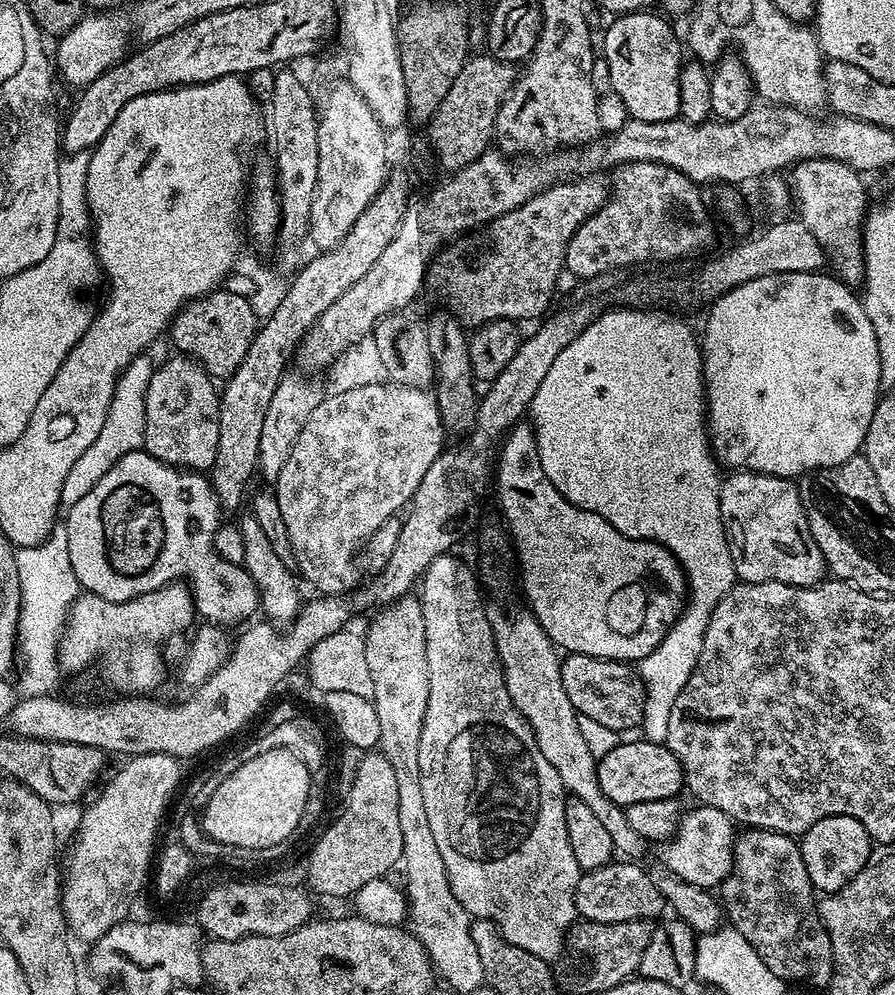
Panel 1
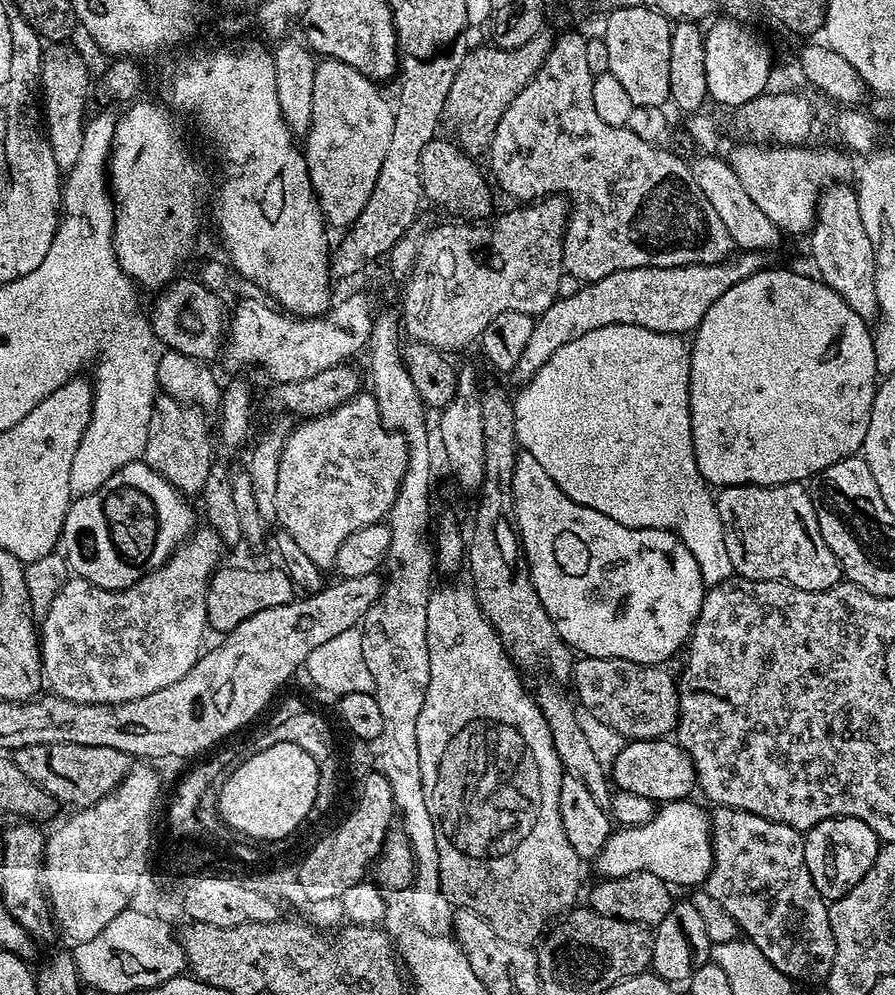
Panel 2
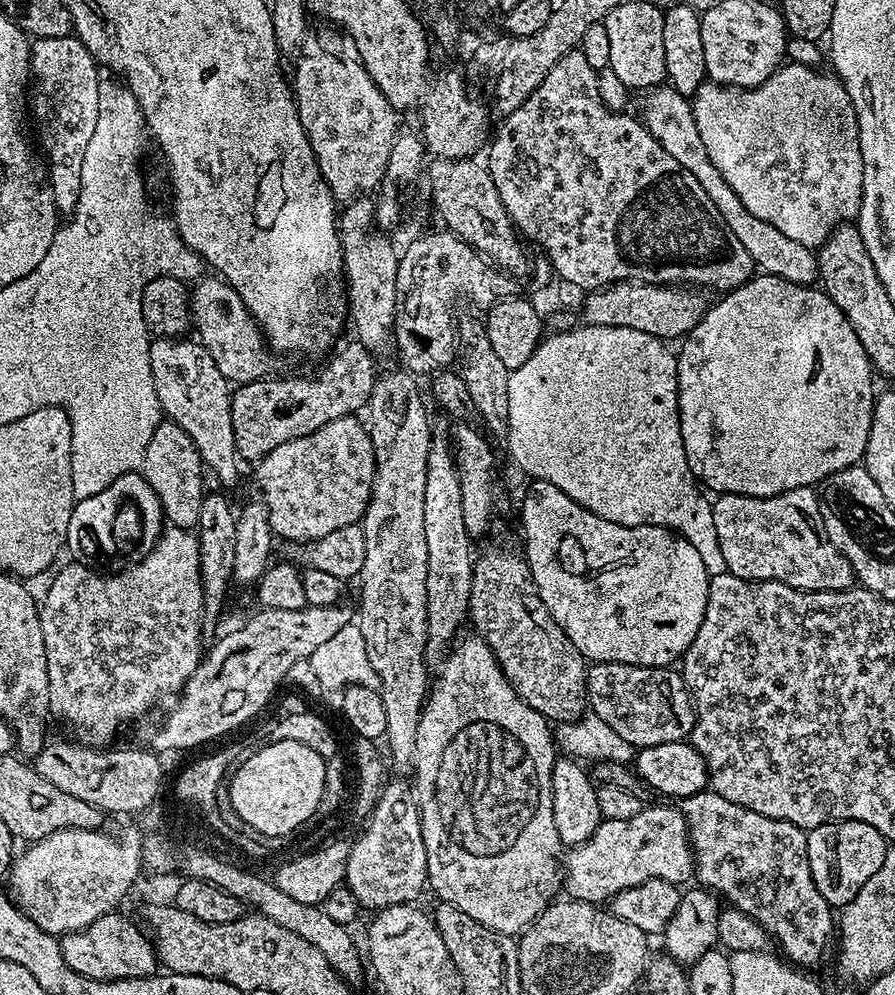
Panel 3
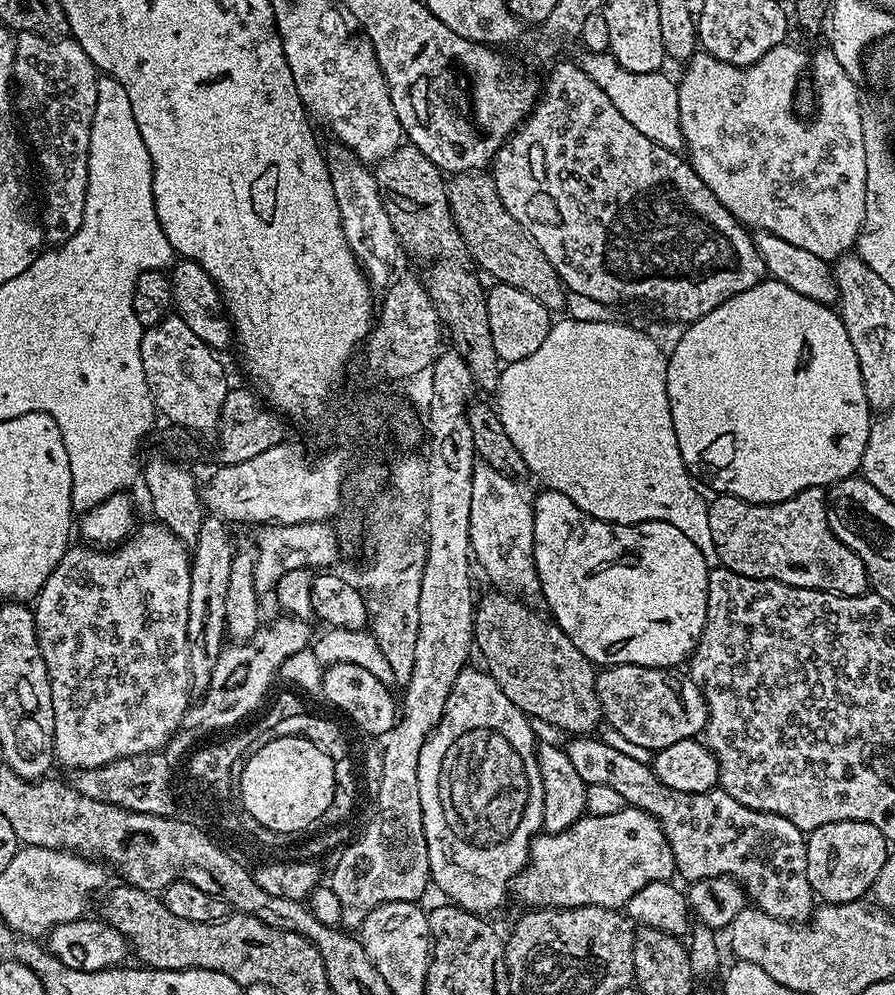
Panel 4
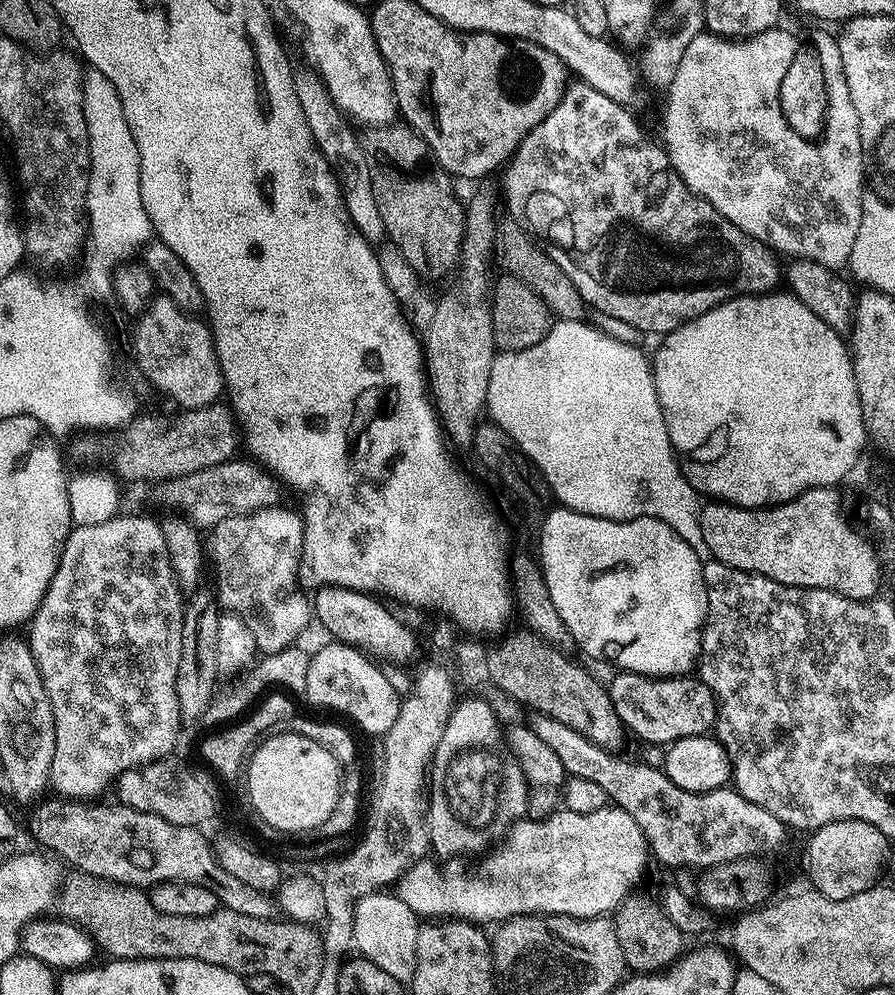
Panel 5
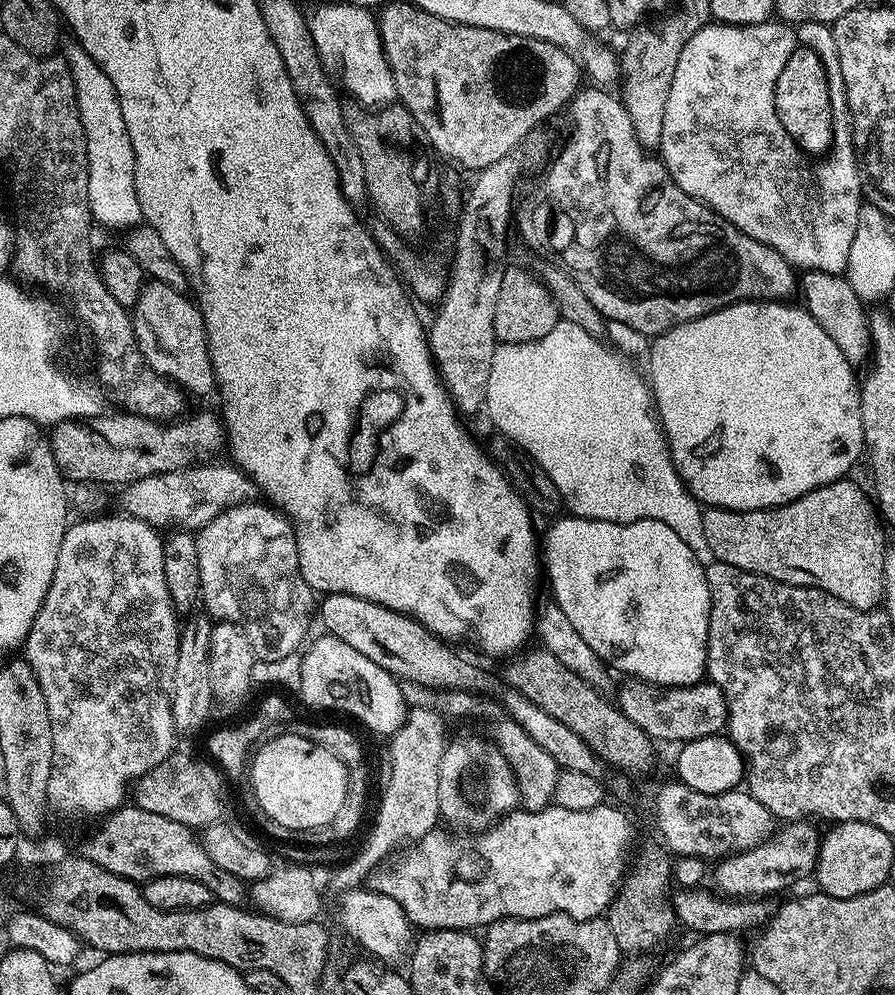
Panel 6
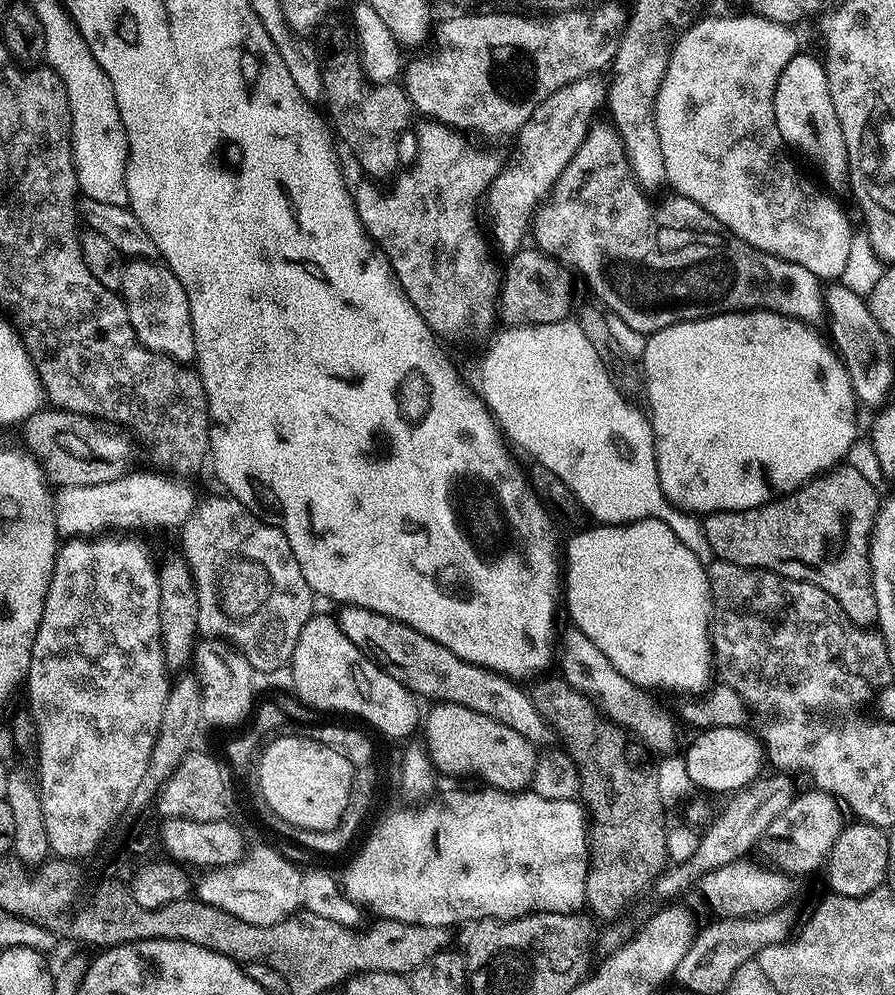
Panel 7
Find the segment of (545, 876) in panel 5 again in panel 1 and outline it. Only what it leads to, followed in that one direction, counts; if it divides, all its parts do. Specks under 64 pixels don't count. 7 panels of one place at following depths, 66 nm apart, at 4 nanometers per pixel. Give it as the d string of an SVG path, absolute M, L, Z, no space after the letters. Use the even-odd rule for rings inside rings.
M700 804L683 813L679 819L679 827L674 835L663 845L663 867L669 868L682 882L690 882L699 888L715 889L732 872L732 845L734 843L734 822L722 810L711 808L708 804Z

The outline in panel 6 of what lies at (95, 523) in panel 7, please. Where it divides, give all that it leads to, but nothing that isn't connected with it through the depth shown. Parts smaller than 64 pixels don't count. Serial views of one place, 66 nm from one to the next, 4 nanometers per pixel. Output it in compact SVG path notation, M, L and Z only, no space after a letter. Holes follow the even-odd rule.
M204 462L199 466L184 468L180 472L167 472L150 478L142 478L138 482L127 485L124 492L123 511L127 515L144 520L157 530L172 530L179 526L184 530L199 530L205 528L218 514L222 514L227 508L233 508L239 504L255 501L258 496L256 483L252 481L239 467L228 464L216 464L220 462Z

